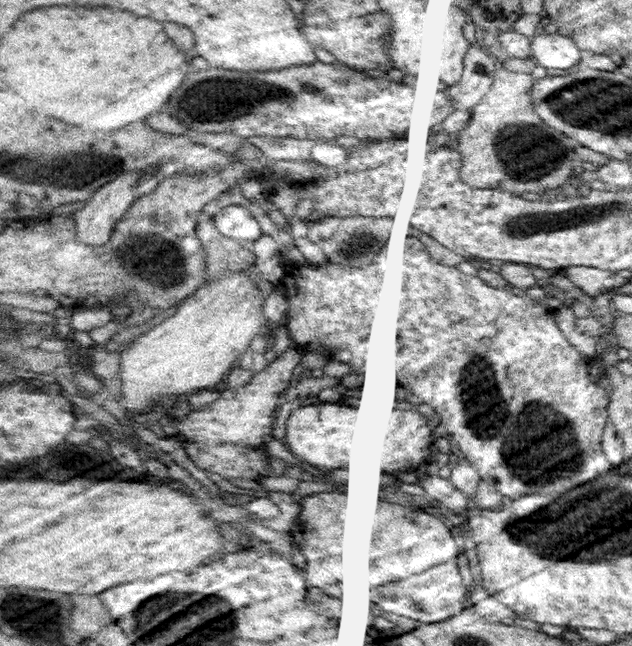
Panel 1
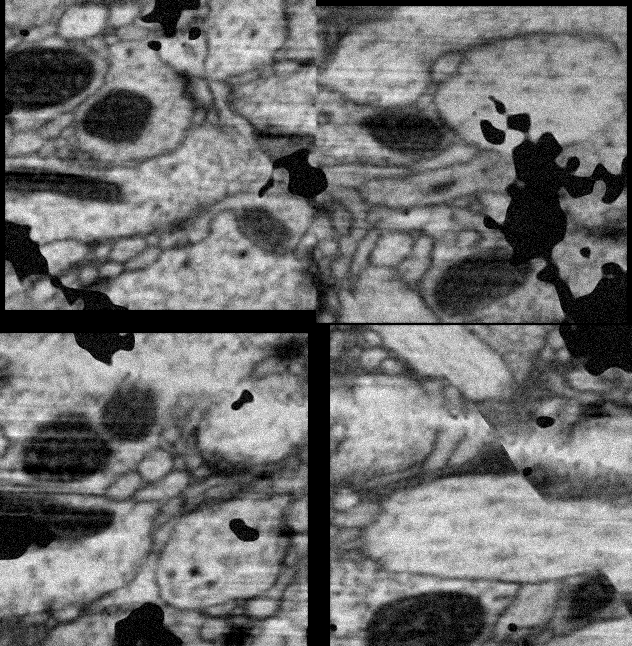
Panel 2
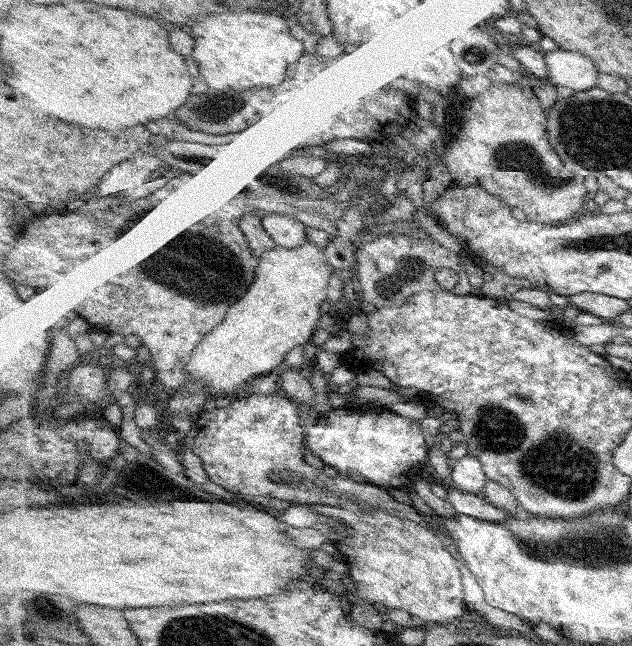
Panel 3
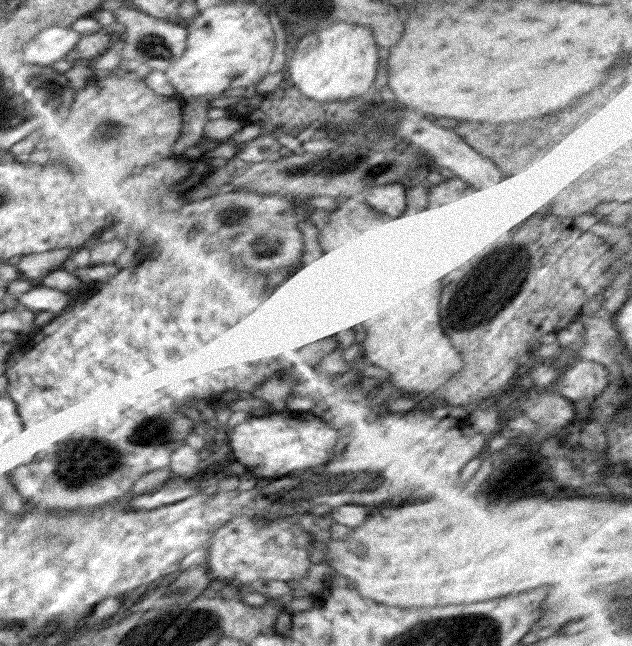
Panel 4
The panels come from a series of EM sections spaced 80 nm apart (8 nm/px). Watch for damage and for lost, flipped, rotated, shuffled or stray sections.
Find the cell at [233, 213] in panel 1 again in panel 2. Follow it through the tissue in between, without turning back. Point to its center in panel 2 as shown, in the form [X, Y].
[391, 248]

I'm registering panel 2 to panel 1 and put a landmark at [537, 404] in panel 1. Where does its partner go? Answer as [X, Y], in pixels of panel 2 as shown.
[72, 406]

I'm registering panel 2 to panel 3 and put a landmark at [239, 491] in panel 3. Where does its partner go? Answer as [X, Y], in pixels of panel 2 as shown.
[404, 467]

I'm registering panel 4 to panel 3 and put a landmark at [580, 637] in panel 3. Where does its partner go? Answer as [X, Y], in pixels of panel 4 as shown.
[68, 623]

